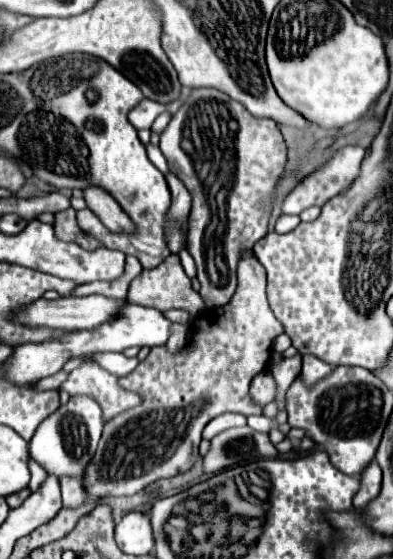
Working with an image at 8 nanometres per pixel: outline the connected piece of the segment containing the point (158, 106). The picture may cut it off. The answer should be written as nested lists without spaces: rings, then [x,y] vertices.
[[[185,87],[185,95],[181,95],[177,99],[177,103],[157,103],[157,101],[151,101],[151,99],[143,99],[137,107],[133,107],[133,111],[129,113],[129,121],[135,129],[151,129],[155,117],[163,111],[169,111],[169,113],[175,113],[179,109],[179,105],[183,105],[183,99],[187,99],[191,93],[189,87]]]

